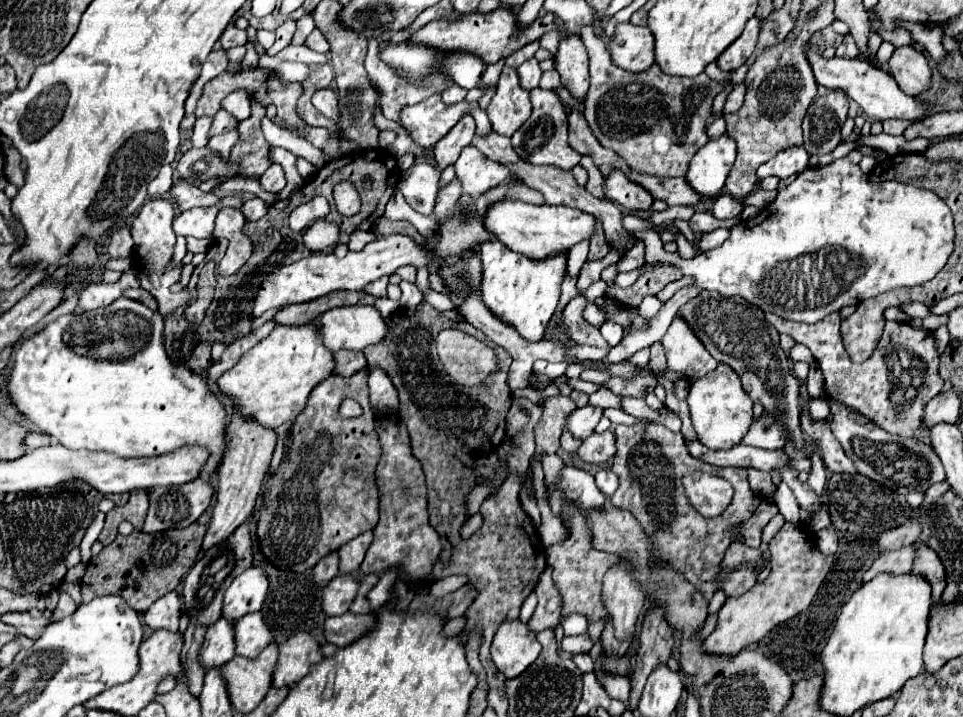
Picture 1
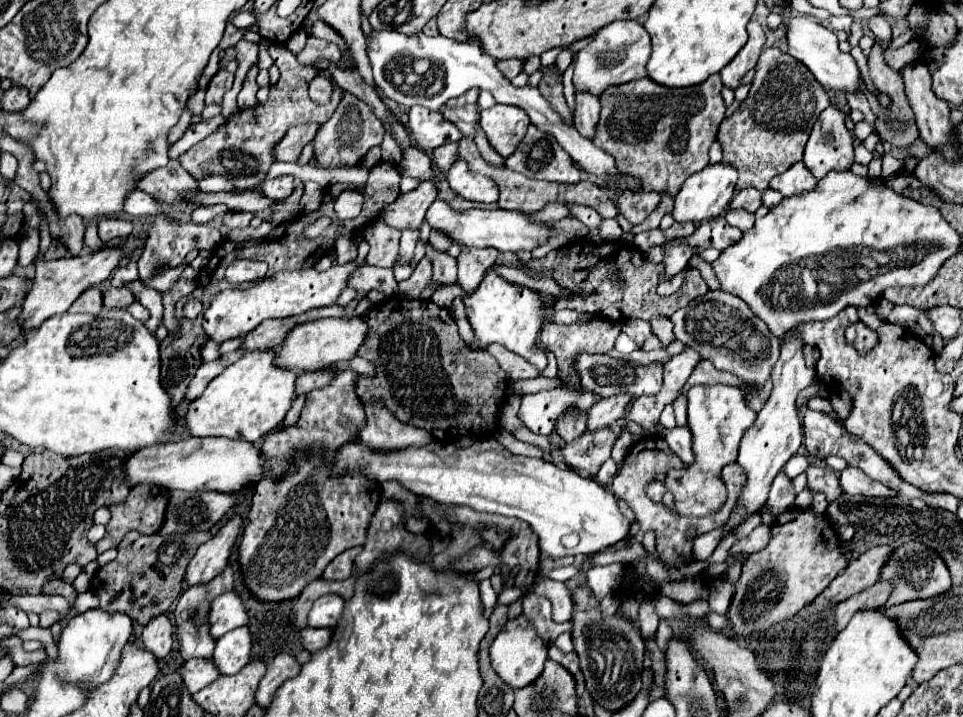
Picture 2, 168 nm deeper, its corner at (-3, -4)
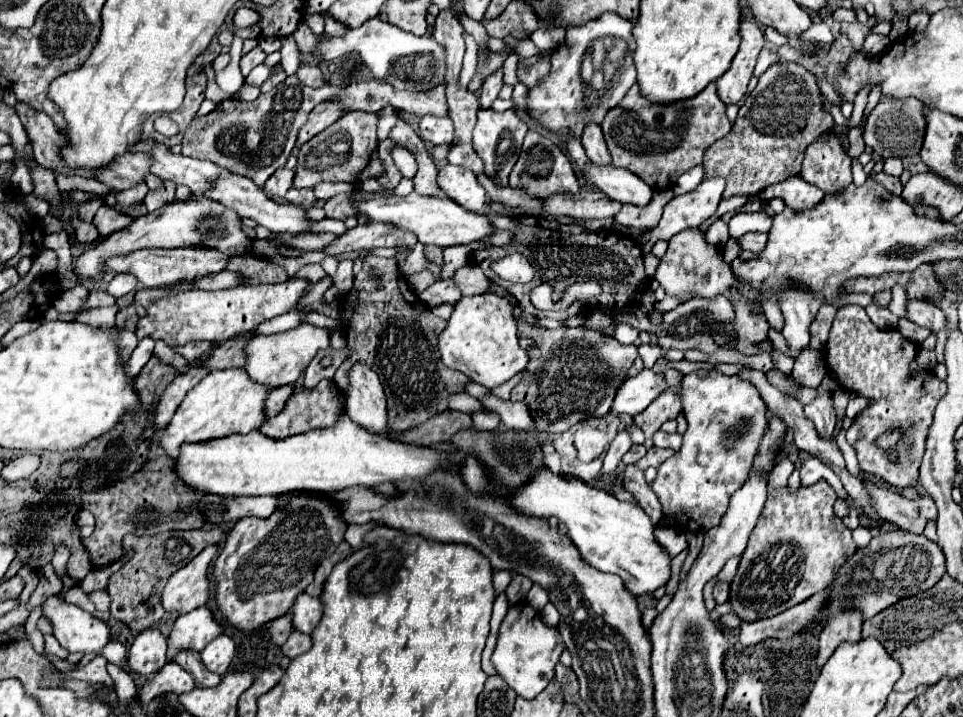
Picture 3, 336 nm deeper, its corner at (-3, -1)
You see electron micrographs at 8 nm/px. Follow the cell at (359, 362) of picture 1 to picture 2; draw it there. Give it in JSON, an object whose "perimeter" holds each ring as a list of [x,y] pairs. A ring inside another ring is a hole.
{"perimeter":[[[303,372],[299,378],[297,378],[297,396],[301,394],[309,394],[311,390],[317,390],[325,384],[329,384],[333,378],[333,372]]]}

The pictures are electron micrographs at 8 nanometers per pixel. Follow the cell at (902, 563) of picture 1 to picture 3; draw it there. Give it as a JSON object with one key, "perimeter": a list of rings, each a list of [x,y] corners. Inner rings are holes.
{"perimeter":[[[841,609],[837,615],[833,615],[819,635],[817,665],[821,667],[841,641],[857,641],[861,637],[861,625],[863,613],[859,609]]]}

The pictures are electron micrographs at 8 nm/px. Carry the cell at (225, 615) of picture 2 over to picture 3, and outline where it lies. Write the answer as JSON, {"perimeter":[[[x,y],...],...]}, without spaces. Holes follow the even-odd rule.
{"perimeter":[[[201,605],[193,609],[191,613],[181,615],[173,631],[169,633],[169,653],[167,661],[173,661],[177,655],[177,649],[193,649],[203,651],[209,641],[219,637],[223,633],[223,625],[217,623],[213,611],[207,605]]]}

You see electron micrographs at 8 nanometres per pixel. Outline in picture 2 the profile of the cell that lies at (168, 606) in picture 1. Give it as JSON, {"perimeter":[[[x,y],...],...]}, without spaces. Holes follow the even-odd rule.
{"perimeter":[[[157,616],[143,628],[141,640],[153,656],[163,660],[173,648],[173,624],[167,616]]]}

